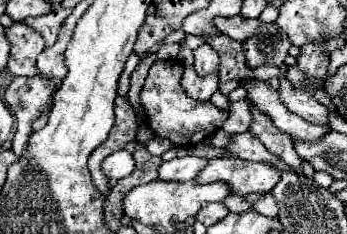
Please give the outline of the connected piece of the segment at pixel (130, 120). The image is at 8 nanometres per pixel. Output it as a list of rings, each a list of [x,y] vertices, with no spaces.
[[[128,95],[124,97],[116,97],[116,103],[114,103],[114,111],[116,111],[116,123],[108,135],[108,139],[96,147],[90,155],[90,161],[88,161],[88,167],[90,167],[90,173],[92,173],[92,181],[96,185],[96,189],[106,197],[110,187],[108,187],[108,179],[106,175],[102,175],[102,161],[112,155],[114,151],[120,151],[124,149],[126,143],[134,141],[136,139],[136,131],[138,131],[138,123],[136,123],[136,113],[128,101]]]

